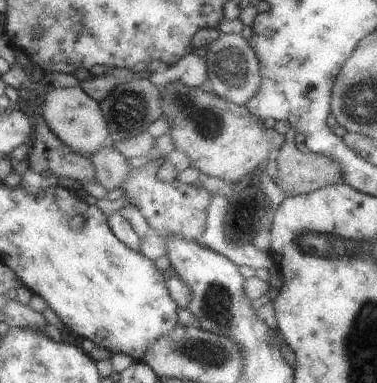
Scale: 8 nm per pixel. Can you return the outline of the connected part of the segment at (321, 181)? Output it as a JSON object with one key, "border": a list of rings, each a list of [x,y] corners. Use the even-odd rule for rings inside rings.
{"border":[[[290,136],[290,140],[285,140],[278,149],[276,178],[273,182],[285,197],[290,197],[340,184],[341,171],[326,156],[309,151],[300,152]]]}

